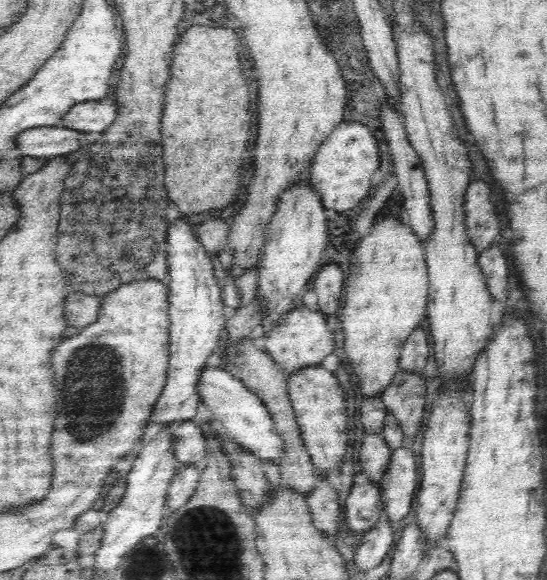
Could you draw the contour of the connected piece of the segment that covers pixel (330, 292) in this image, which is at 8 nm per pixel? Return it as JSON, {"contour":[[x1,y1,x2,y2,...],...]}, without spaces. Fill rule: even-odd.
{"contour":[[327,264,312,278,311,287,318,295,318,309,325,315,340,315,346,273,338,264]]}

